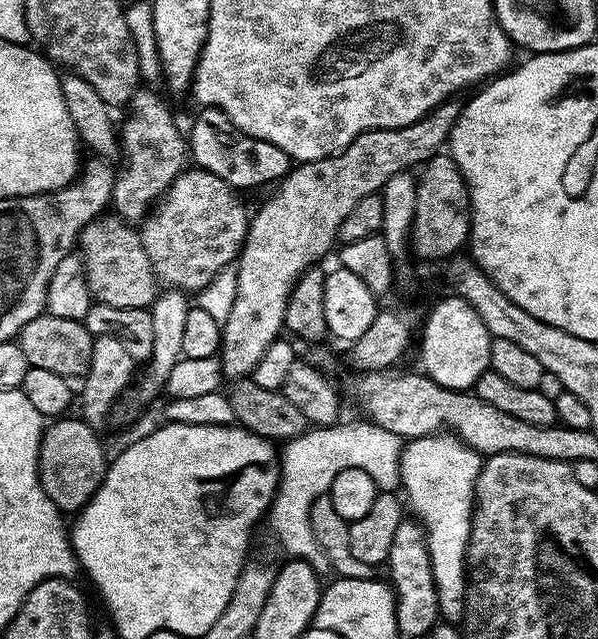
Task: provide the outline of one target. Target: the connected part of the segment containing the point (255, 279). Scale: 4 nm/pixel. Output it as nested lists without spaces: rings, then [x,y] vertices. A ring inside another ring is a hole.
[[[458,98],[446,99],[413,125],[380,131],[362,131],[344,151],[338,151],[335,155],[326,155],[325,158],[317,161],[299,163],[292,166],[291,170],[283,176],[278,186],[274,188],[276,191],[272,193],[271,200],[256,215],[254,212],[250,216],[247,239],[243,243],[242,251],[239,252],[235,271],[237,297],[233,301],[233,309],[229,309],[229,317],[221,324],[223,343],[219,346],[217,356],[219,370],[223,372],[224,380],[236,381],[250,377],[261,362],[261,357],[265,357],[269,345],[273,345],[273,341],[284,334],[287,321],[285,309],[289,305],[291,290],[310,267],[320,262],[319,258],[331,246],[332,248],[336,246],[341,221],[349,217],[353,205],[357,205],[361,197],[382,192],[385,181],[389,181],[393,173],[418,168],[428,163],[434,155],[440,154],[448,146],[462,111],[463,103]]]

